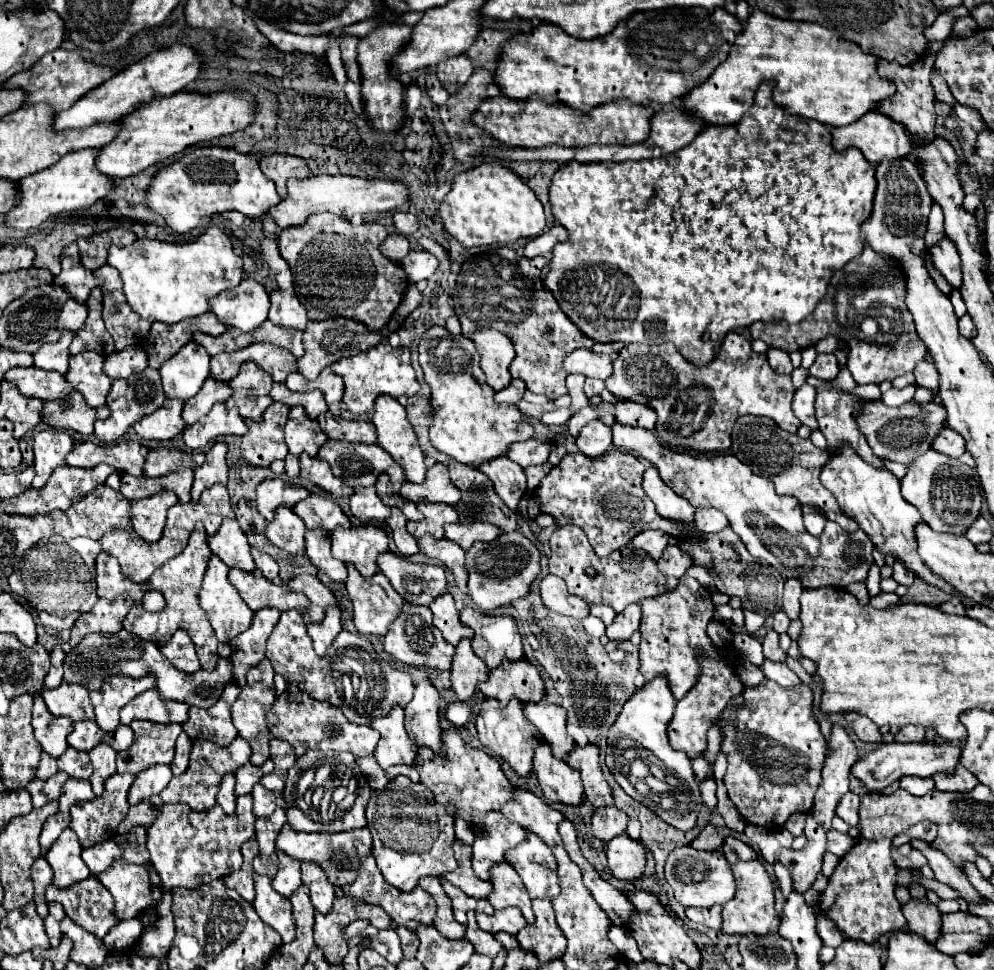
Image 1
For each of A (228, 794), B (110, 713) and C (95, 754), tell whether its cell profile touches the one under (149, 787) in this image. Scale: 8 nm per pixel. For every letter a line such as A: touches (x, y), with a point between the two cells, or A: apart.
A: apart
B: apart
C: apart

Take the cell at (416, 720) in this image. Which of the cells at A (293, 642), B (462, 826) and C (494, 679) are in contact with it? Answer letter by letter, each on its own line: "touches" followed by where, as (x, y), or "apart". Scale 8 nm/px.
A: touches (412, 696)
B: apart
C: apart

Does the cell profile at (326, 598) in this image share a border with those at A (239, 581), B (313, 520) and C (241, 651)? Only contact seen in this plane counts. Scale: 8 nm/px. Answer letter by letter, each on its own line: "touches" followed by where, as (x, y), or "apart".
A: touches (302, 592)
B: apart
C: apart

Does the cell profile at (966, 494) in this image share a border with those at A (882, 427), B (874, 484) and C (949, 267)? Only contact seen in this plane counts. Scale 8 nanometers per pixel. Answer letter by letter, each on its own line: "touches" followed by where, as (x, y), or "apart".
A: touches (919, 455)
B: touches (911, 503)
C: apart

